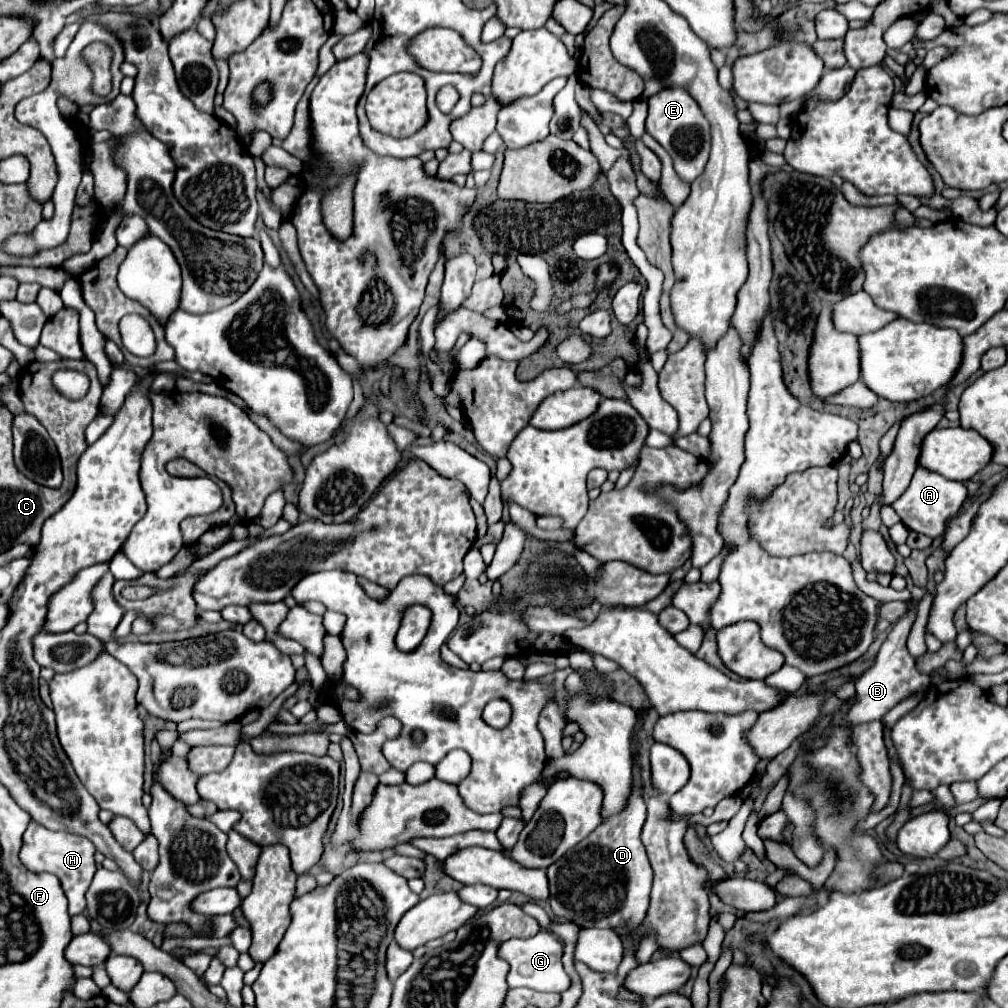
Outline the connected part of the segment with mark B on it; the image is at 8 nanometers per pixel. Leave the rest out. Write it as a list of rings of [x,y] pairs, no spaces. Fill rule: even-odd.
[[[911,600],[905,616],[899,618],[899,622],[895,624],[895,628],[889,632],[887,640],[883,642],[877,662],[871,670],[867,670],[855,684],[855,694],[857,694],[857,704],[849,710],[847,714],[847,722],[857,726],[863,722],[871,722],[871,720],[881,720],[883,714],[887,714],[897,702],[905,700],[909,694],[913,692],[925,692],[931,686],[931,678],[925,674],[919,674],[915,670],[915,660],[907,650],[907,638],[911,632],[911,626],[915,622],[917,616],[917,602]]]

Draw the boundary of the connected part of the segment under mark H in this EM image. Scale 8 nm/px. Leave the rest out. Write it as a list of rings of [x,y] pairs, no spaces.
[[[31,822],[29,828],[23,834],[23,848],[21,848],[21,862],[31,868],[33,872],[51,872],[59,878],[61,888],[69,900],[69,914],[81,914],[85,910],[85,888],[89,888],[93,872],[95,872],[95,860],[93,860],[95,848],[93,844],[77,834],[69,832],[53,832],[47,828],[41,828],[39,824]]]

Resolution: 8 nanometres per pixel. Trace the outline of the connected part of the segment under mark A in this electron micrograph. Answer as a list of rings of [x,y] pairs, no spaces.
[[[917,468],[905,494],[899,500],[895,500],[891,506],[909,530],[935,538],[945,530],[945,520],[961,508],[965,498],[967,498],[967,488],[963,482],[953,482],[943,478],[941,474],[933,474],[925,468]]]

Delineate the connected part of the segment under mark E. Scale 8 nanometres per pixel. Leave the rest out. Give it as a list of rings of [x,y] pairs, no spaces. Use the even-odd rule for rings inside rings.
[[[665,88],[649,98],[649,116],[645,120],[647,134],[651,134],[673,158],[677,176],[691,184],[703,174],[709,156],[709,122],[705,120],[697,102],[683,88]],[[687,130],[687,134],[685,134]],[[685,134],[685,136],[679,136]]]

